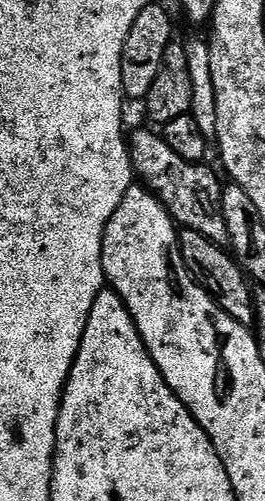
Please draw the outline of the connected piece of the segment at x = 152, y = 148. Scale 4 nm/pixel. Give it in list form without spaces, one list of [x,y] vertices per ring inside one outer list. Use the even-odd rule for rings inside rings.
[[[149,130],[135,131],[127,145],[129,159],[133,162],[133,173],[140,185],[150,190],[164,204],[178,227],[203,232],[203,236],[207,236],[216,246],[225,246],[229,233],[221,211],[223,182],[208,170],[208,165],[188,162],[175,156],[175,152],[167,148],[164,137],[160,133],[152,134]]]

